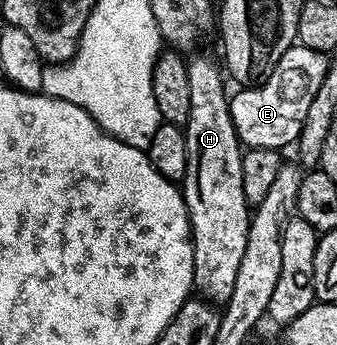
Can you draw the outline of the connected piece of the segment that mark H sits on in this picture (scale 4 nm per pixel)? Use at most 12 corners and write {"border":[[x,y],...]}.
{"border":[[188,59],[193,290],[225,304],[247,250],[223,70]]}

